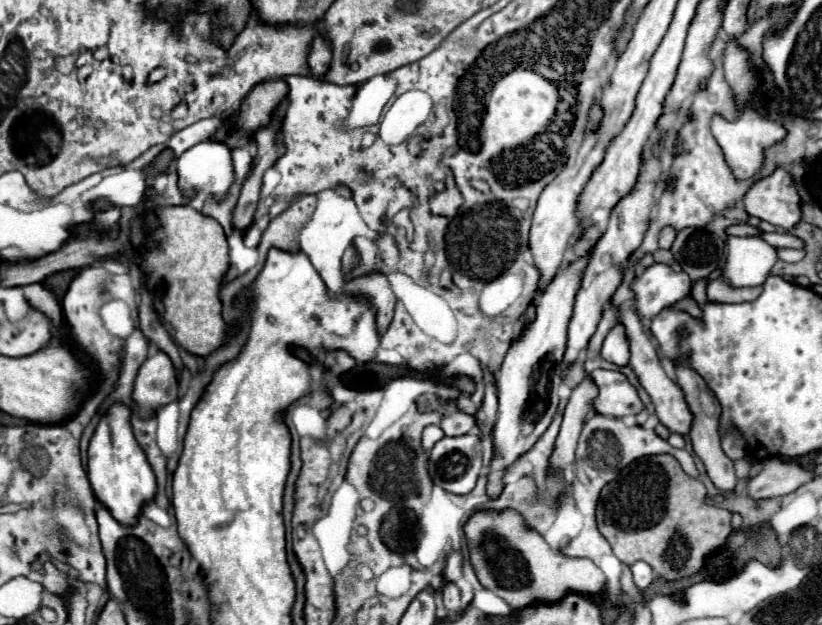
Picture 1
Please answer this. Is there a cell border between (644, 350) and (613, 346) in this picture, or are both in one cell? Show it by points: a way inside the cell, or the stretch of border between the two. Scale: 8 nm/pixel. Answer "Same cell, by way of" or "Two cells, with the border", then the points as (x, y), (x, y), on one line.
Two cells, with the border (617, 322), (620, 322), (622, 325), (624, 325), (626, 330), (626, 335), (629, 341), (629, 350), (631, 353), (629, 365)

